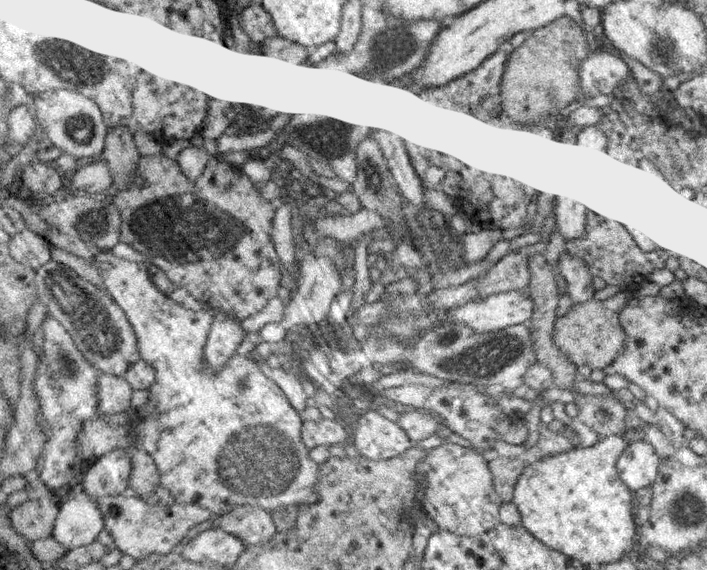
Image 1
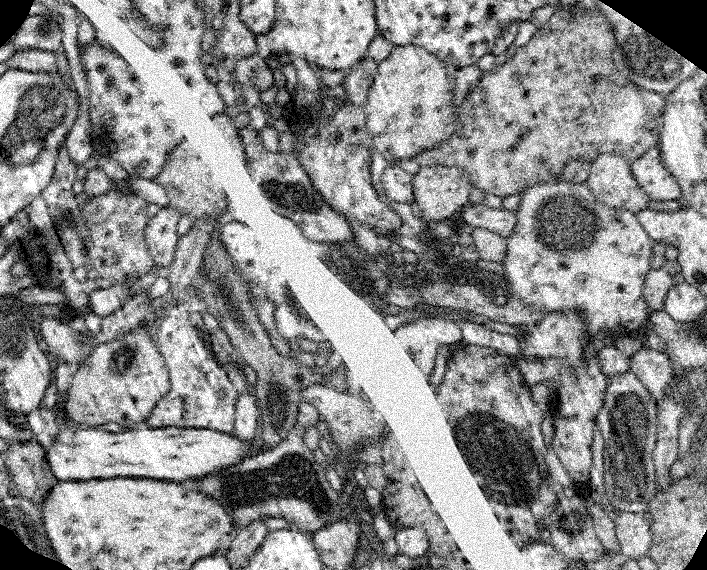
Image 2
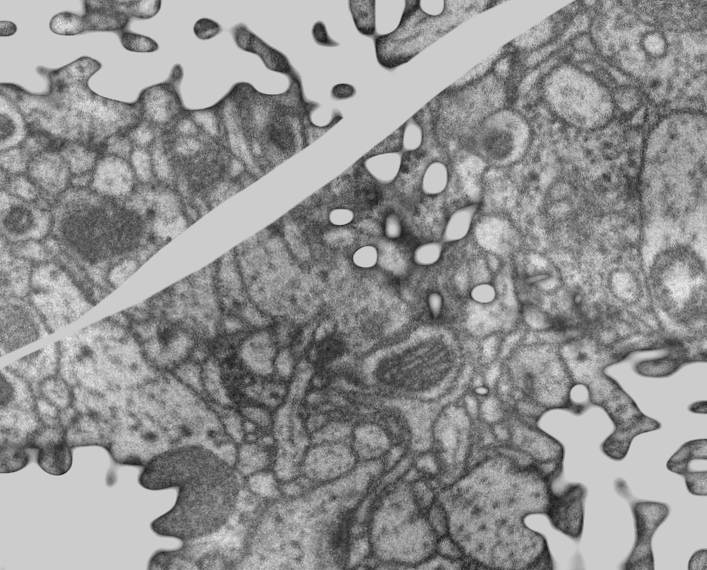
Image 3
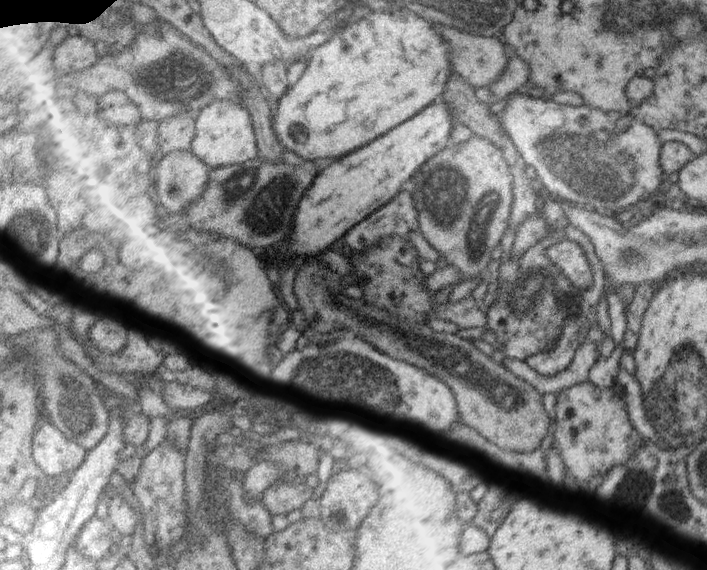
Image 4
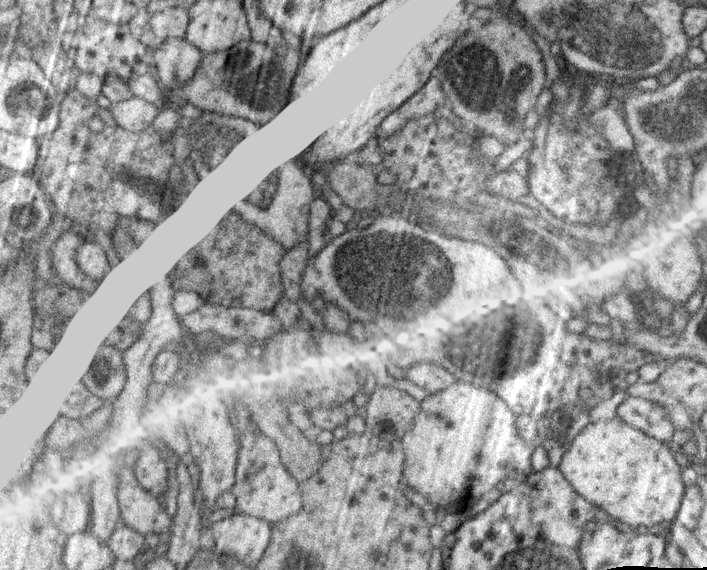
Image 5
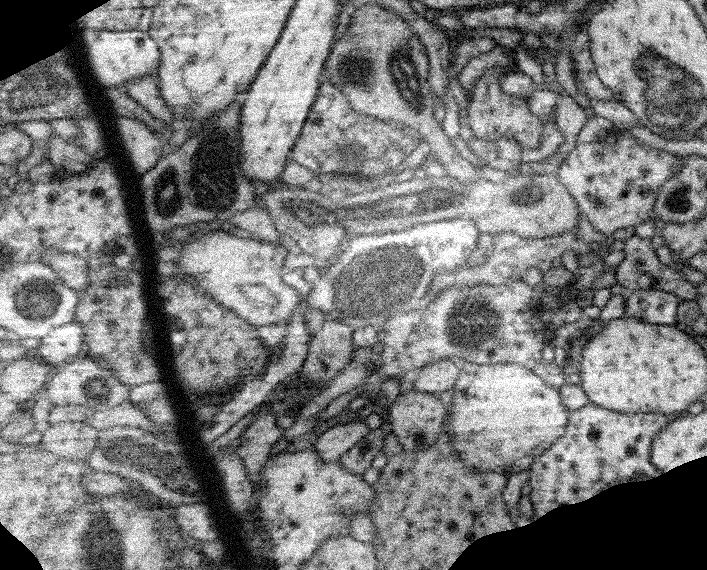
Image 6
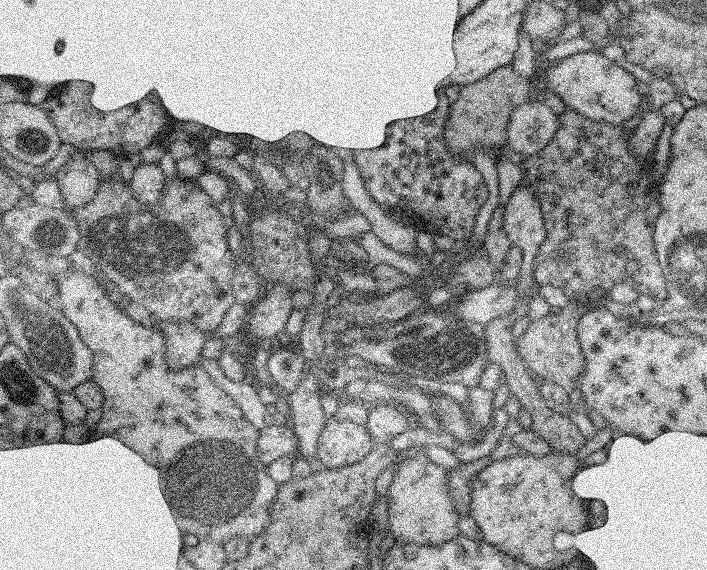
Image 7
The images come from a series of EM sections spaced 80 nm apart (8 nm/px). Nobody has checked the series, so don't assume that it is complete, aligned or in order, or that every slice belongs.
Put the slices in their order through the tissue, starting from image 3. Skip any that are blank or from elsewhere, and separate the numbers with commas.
3, 7, 1, 2, 6, 4, 5

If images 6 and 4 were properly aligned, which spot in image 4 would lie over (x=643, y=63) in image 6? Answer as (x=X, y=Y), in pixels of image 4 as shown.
(x=680, y=340)

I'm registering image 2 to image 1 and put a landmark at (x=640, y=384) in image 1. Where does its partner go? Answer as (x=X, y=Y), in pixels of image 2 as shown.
(x=207, y=75)

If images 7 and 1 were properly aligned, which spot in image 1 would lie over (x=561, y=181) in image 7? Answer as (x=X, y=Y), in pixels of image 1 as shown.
(x=623, y=126)

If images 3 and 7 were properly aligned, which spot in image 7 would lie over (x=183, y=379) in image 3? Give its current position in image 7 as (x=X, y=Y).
(x=201, y=364)

